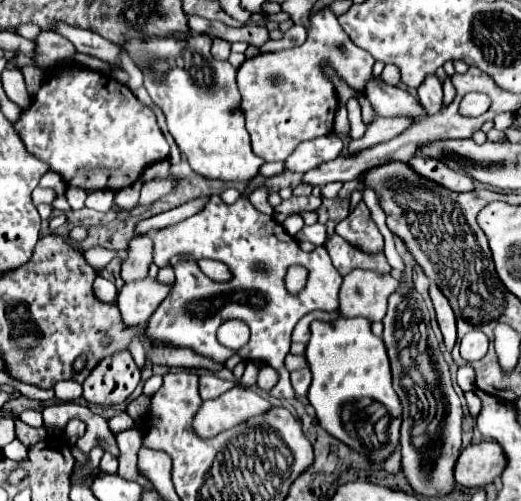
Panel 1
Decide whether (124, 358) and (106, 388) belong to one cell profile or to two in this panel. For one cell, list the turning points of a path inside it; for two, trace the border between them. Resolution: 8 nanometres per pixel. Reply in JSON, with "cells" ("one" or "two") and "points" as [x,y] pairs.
{"cells":"one","points":[[112,373],[109,381],[108,388]]}

